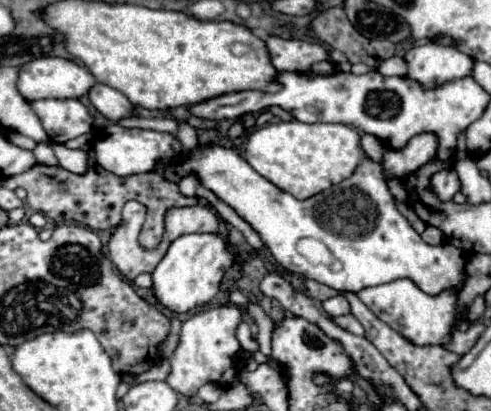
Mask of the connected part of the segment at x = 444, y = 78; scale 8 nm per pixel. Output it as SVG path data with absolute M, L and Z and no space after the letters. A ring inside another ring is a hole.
M437 43L409 49L405 61L409 65L407 77L417 81L423 89L435 89L453 79L469 77L475 65L475 61L459 49L441 47Z

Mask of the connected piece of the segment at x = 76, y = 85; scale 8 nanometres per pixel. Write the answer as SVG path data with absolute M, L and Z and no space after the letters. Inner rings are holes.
M41 57L37 61L29 61L29 65L19 67L19 79L17 89L27 101L37 99L69 99L69 97L81 97L95 85L95 77L83 67L69 59L61 57Z

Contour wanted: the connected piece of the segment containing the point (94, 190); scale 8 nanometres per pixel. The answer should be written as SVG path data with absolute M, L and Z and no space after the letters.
M89 151L89 169L85 175L75 175L69 173L61 167L47 167L47 165L35 165L29 171L21 173L21 175L13 175L3 179L1 183L7 189L17 189L23 187L27 191L27 203L55 219L57 223L65 223L65 221L75 221L81 223L93 231L99 229L111 229L117 227L121 221L121 209L127 201L139 201L141 205L147 207L147 219L143 223L141 235L139 235L139 243L147 249L155 247L161 241L163 235L163 215L167 209L171 207L187 207L187 205L197 205L197 197L185 197L179 193L177 185L163 179L157 173L141 173L141 175L129 175L129 177L117 177L109 171L105 171L103 167L99 167L95 163L93 151Z

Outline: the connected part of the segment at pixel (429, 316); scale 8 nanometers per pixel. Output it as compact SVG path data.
M397 279L387 285L377 285L369 287L357 293L357 297L381 319L385 321L391 329L407 337L409 341L417 345L443 345L451 339L451 325L455 321L453 311L455 311L455 293L443 291L437 297L431 297L423 293L413 281L409 279Z

